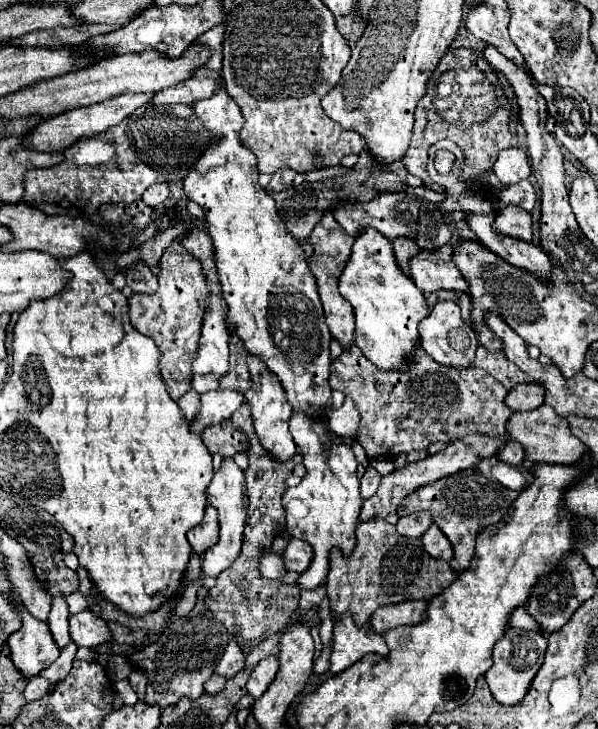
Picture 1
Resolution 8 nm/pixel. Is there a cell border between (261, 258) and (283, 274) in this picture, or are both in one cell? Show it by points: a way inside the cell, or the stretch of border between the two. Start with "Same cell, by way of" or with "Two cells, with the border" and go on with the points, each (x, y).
Same cell, by way of (271, 266)

